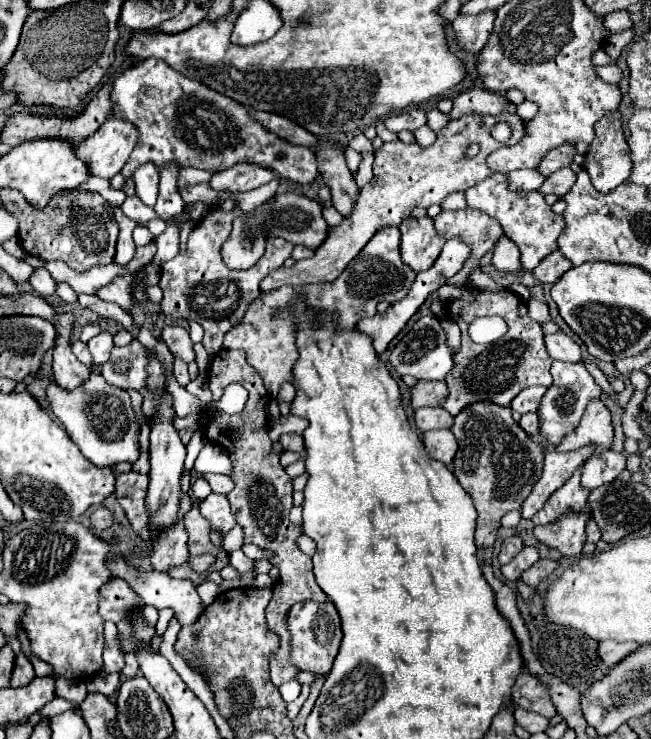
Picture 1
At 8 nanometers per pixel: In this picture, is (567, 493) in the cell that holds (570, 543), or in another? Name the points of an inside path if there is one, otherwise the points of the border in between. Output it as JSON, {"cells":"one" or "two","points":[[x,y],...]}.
{"cells":"two","points":[[535,525],[545,526],[546,524],[551,524],[559,519],[560,516],[571,511],[580,511],[587,507]]}

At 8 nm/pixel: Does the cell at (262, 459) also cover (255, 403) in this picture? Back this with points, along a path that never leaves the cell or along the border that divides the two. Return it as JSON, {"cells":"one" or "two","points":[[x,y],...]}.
{"cells":"one","points":[[247,432]]}

